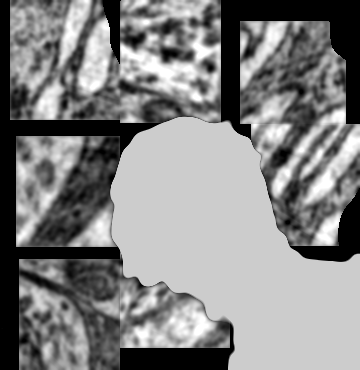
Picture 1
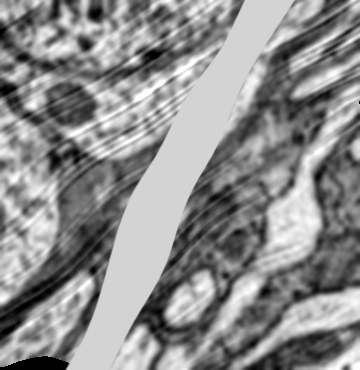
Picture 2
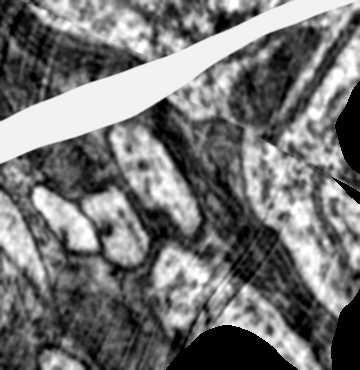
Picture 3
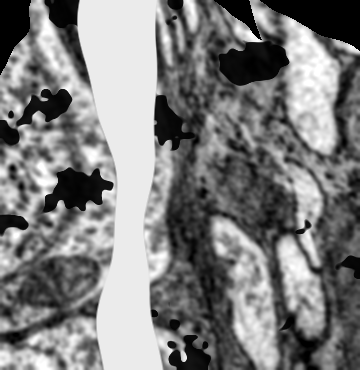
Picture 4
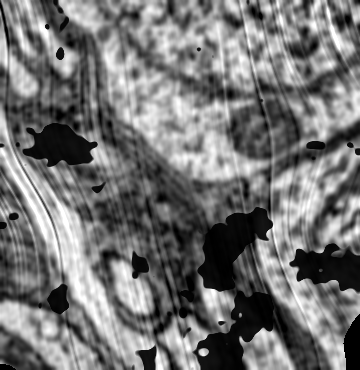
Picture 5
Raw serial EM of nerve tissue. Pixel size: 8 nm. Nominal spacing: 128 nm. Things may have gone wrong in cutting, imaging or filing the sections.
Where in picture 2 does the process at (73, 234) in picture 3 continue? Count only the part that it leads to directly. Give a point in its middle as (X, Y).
(184, 308)

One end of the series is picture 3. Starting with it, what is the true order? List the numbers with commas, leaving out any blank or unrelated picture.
3, 4, 1, 5, 2

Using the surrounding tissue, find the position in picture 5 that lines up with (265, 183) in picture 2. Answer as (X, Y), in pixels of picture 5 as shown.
(75, 190)

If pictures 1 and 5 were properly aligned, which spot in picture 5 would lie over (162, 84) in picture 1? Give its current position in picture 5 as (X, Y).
(278, 74)

